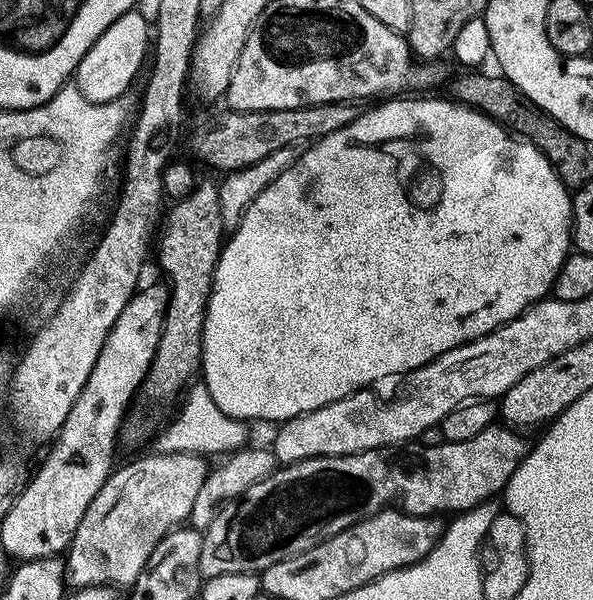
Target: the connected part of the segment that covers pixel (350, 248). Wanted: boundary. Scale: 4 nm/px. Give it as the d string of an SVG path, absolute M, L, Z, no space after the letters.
M412 97L389 98L387 101L376 105L381 105L381 107L376 107L373 111L365 110L353 123L338 129L338 133L330 133L324 139L315 140L309 146L312 148L309 151L307 148L307 150L301 153L294 161L294 165L290 165L290 169L283 171L273 183L266 185L266 189L262 189L262 193L258 193L258 197L254 197L254 201L246 209L246 213L240 218L239 223L231 228L226 242L221 246L220 260L216 263L214 277L212 278L212 292L208 298L208 309L204 313L200 371L202 372L202 379L204 375L204 380L202 380L204 390L212 398L214 405L218 405L218 409L222 409L222 413L226 413L232 419L241 421L276 419L275 421L283 421L298 417L304 411L322 409L322 405L330 405L334 401L338 401L342 397L346 397L350 393L354 393L358 389L378 381L378 377L390 377L394 373L413 371L430 361L434 361L439 355L446 353L450 349L461 347L464 343L473 343L476 339L481 339L486 333L498 329L502 324L510 322L511 319L518 318L528 307L539 303L541 299L551 292L552 283L558 277L565 259L570 254L570 248L573 246L573 196L570 194L564 180L560 178L560 174L556 171L551 160L534 144L529 143L528 140L517 137L508 128L501 127L499 123L495 123L488 115L484 115L481 111L476 111L472 107L465 107L463 103L457 103L448 97L443 97L444 99L408 98Z

